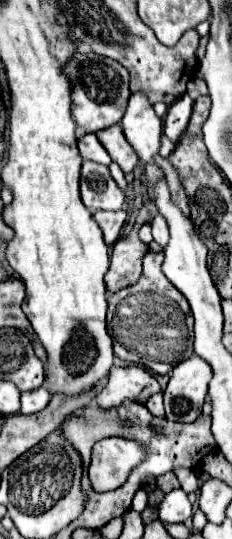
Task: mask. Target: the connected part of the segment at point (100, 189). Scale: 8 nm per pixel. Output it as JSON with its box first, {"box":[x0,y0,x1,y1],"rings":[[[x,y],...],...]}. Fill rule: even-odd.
{"box":[81,162,125,210],"rings":[[[97,162],[81,166],[81,200],[91,210],[121,210],[125,202],[123,190],[115,184],[109,168]]]}

